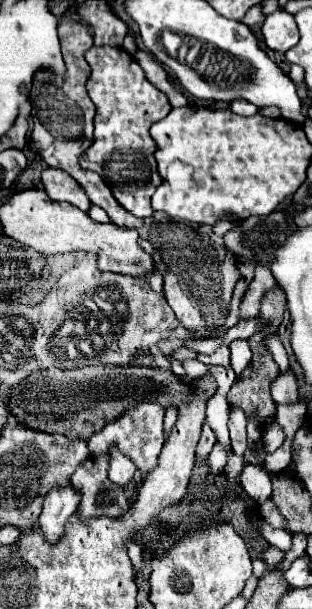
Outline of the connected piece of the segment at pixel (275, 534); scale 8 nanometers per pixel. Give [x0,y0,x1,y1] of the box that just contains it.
[260,522,292,552]

